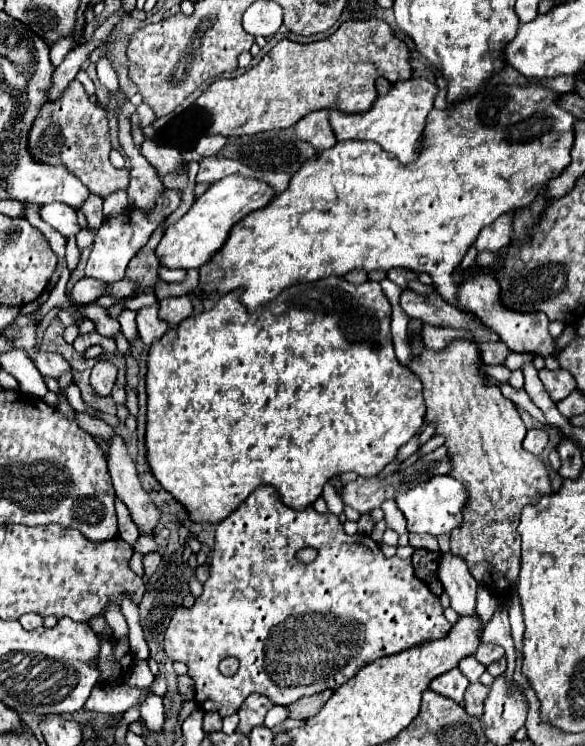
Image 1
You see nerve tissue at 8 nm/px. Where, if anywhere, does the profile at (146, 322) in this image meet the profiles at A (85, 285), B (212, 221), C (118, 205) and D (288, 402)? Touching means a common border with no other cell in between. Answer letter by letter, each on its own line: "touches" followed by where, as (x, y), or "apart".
A: apart
B: apart
C: apart
D: touches (158, 338)

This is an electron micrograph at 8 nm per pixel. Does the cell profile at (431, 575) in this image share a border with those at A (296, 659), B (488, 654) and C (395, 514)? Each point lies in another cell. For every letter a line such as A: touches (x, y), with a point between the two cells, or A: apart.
A: touches (422, 580)
B: apart
C: apart

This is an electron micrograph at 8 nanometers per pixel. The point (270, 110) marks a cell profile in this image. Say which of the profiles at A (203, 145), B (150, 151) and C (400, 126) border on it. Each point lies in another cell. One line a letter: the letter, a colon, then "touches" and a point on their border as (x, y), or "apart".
A: touches (213, 134)
B: touches (164, 144)
C: touches (355, 112)

